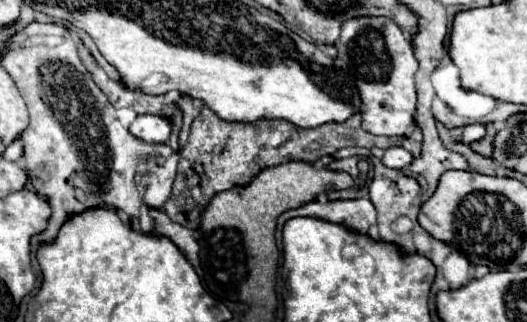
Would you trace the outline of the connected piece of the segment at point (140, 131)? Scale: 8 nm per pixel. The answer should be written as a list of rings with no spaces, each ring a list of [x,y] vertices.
[[[139,114],[135,122],[129,126],[131,134],[145,142],[163,144],[169,140],[171,134],[171,120],[159,114]]]

